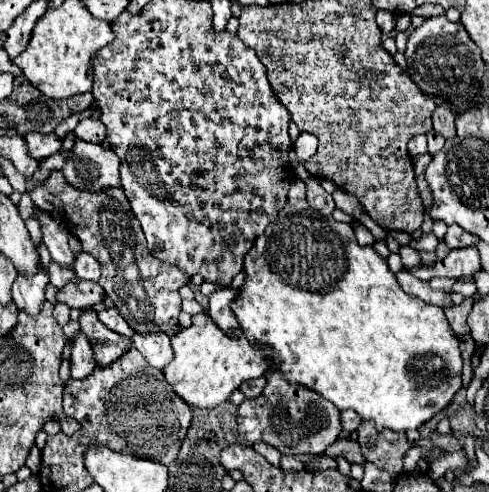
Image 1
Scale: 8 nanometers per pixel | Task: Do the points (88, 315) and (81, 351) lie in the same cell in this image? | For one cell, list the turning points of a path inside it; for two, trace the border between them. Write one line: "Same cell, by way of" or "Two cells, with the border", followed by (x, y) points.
Two cells, with the border (81, 332), (88, 338), (89, 344), (92, 346), (92, 351), (97, 366)

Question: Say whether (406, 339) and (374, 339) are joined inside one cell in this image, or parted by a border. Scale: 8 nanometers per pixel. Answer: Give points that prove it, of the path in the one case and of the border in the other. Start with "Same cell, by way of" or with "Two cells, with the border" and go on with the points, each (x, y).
Same cell, by way of (406, 340)

